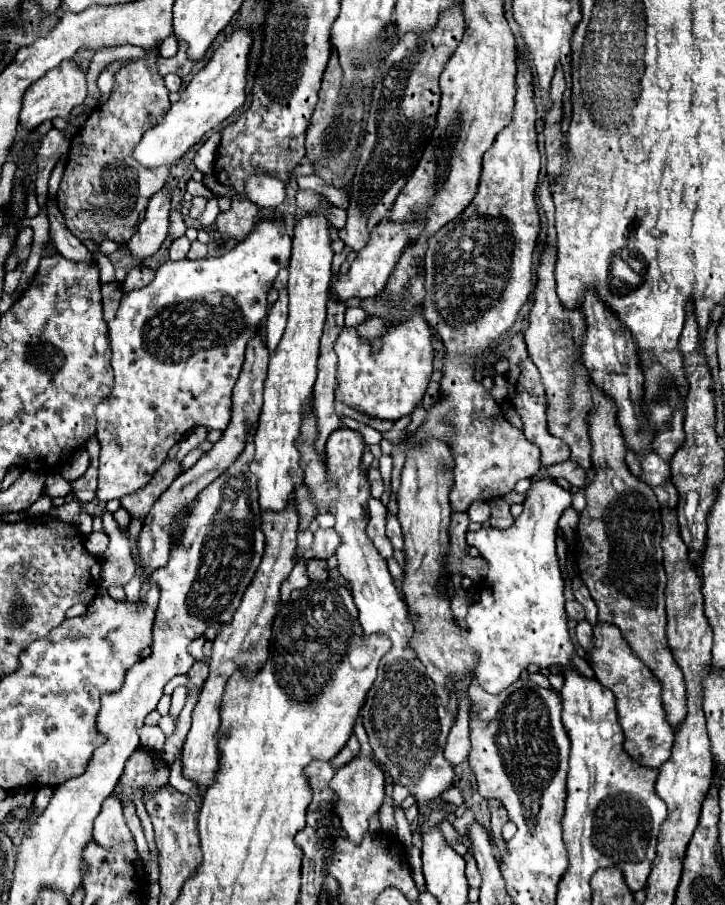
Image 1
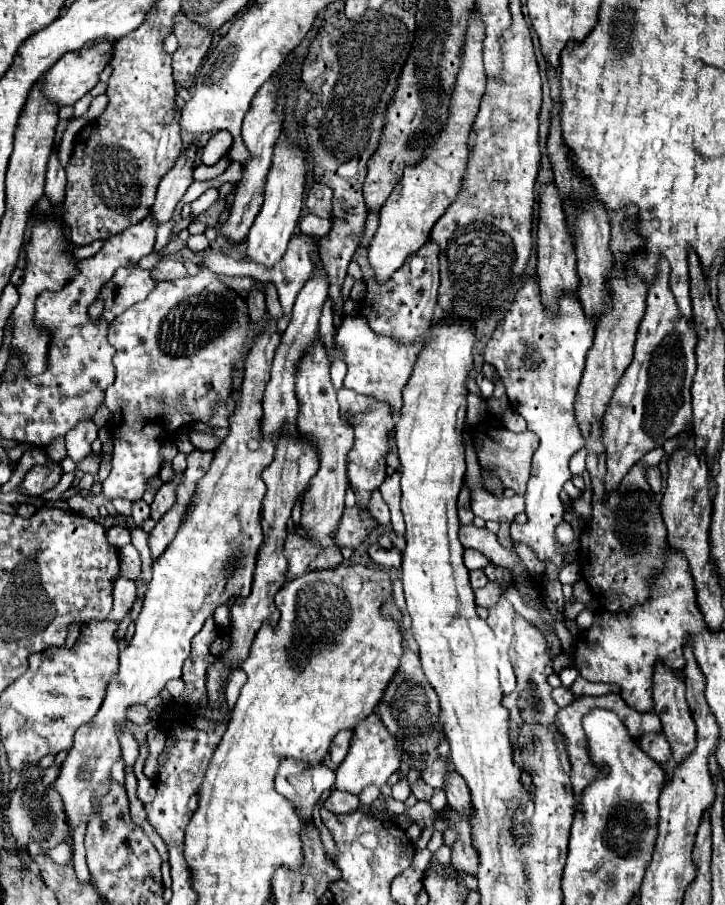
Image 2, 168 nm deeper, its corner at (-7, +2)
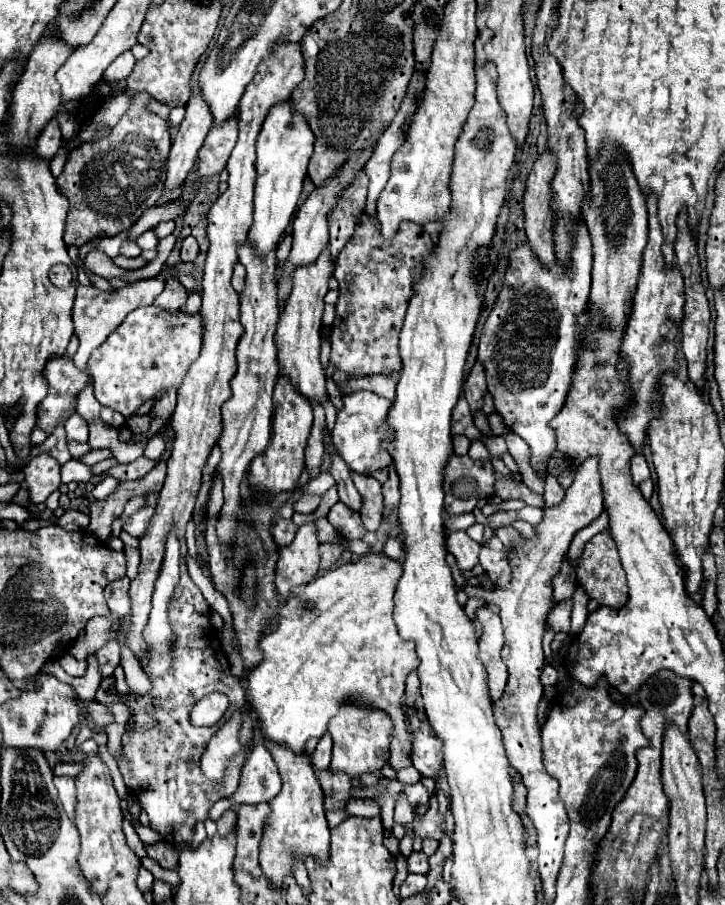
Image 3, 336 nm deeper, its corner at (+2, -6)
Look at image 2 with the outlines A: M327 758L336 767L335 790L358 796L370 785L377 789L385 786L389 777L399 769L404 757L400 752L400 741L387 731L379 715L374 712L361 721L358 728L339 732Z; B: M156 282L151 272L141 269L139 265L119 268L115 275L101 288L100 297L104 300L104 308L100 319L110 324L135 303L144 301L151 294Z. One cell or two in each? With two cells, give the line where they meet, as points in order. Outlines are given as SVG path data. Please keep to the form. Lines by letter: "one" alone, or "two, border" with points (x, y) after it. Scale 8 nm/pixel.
A: two, border (352, 730), (353, 735), (350, 739), (349, 751), (336, 767)
B: one

